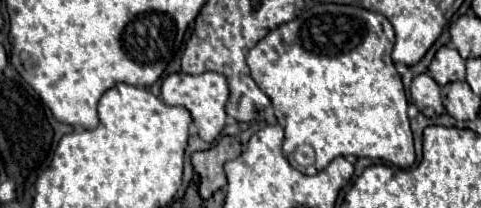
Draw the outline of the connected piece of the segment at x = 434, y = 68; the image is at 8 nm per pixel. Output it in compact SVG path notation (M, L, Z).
M445 45L435 53L435 59L429 65L429 75L439 83L439 87L453 81L465 81L465 59L453 45Z

